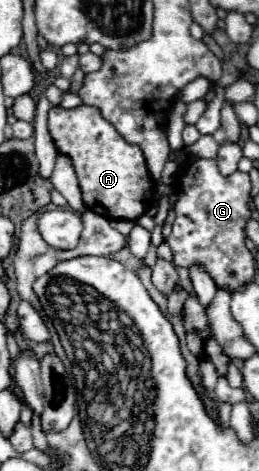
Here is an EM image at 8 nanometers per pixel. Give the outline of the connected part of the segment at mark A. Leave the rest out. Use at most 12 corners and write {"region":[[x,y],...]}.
{"region":[[50,108],[88,210],[138,220],[154,204],[142,150],[98,108]]}

